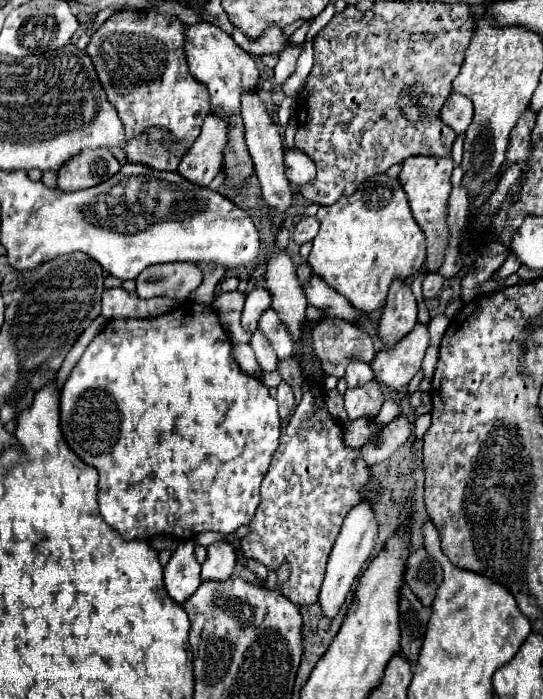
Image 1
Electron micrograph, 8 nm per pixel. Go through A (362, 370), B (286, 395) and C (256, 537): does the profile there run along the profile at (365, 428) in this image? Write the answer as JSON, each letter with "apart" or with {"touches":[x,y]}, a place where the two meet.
{"A":"apart","B":"apart","C":{"touches":[343,441]}}

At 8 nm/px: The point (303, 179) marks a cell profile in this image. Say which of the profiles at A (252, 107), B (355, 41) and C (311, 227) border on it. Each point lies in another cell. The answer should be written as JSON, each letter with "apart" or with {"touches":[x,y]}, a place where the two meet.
{"A":{"touches":[285,173]},"B":{"touches":[315,167]},"C":"apart"}

